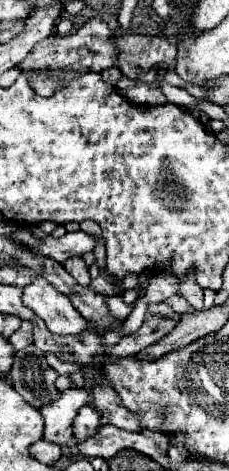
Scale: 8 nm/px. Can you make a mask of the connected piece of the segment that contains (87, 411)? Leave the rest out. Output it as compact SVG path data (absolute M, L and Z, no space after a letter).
M84 405L74 419L76 441L86 441L92 437L92 433L96 433L96 429L100 429L100 413L90 405Z

